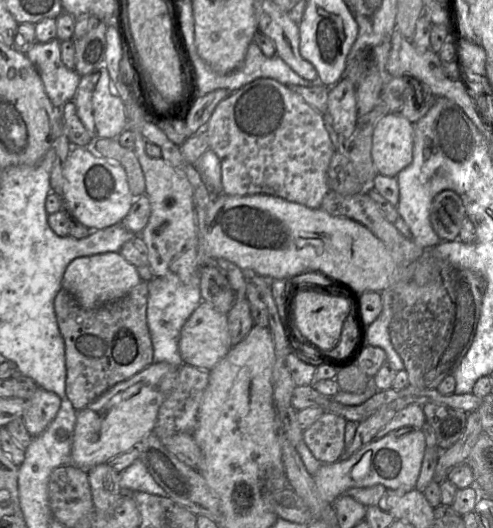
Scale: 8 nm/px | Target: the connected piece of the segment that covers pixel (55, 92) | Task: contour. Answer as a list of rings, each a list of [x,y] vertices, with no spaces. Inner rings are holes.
[[[61,41],[36,42],[25,54],[37,69],[50,101],[62,107],[76,95],[81,76],[68,69],[61,60]]]

